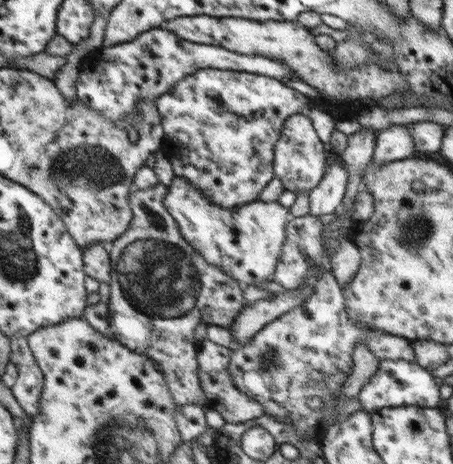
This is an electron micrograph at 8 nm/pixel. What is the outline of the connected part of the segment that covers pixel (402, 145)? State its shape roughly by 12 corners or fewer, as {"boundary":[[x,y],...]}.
{"boundary":[[391,124],[376,134],[370,163],[408,158],[415,142],[407,126]]}

